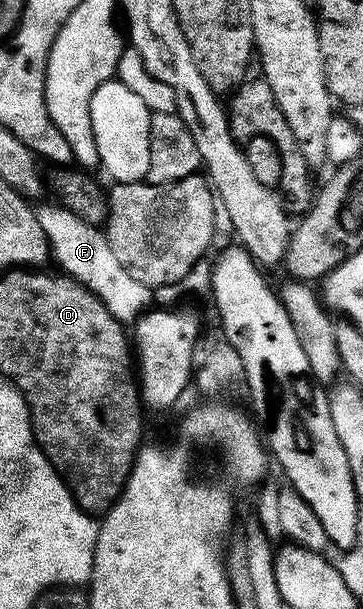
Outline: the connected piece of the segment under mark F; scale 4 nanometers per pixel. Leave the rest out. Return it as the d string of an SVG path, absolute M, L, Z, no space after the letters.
M43 205L36 208L36 217L41 225L42 233L46 235L48 252L55 257L60 270L66 276L79 281L93 295L105 303L107 310L121 322L134 323L148 312L153 305L152 286L140 283L121 267L117 255L113 255L106 234L98 227L77 219L62 205Z

